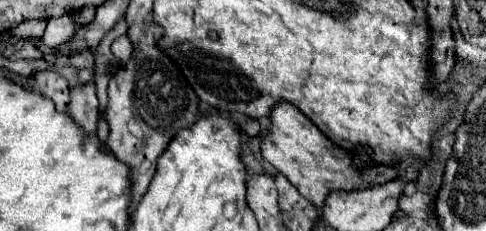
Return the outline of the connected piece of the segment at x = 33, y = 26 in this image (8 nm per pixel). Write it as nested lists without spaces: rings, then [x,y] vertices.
[[[28,21],[24,25],[26,29],[26,39],[32,39],[32,37],[42,37],[44,35],[44,29],[46,29],[46,21]]]

